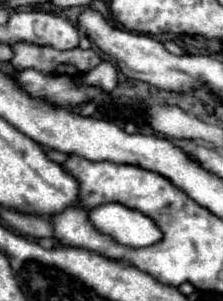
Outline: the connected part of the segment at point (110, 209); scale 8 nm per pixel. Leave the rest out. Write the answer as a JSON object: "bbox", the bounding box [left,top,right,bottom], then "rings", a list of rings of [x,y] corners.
{"bbox":[88,203,164,249],"rings":[[[104,203],[88,211],[88,219],[102,235],[130,249],[144,249],[162,241],[164,233],[144,213],[122,203]]]}

